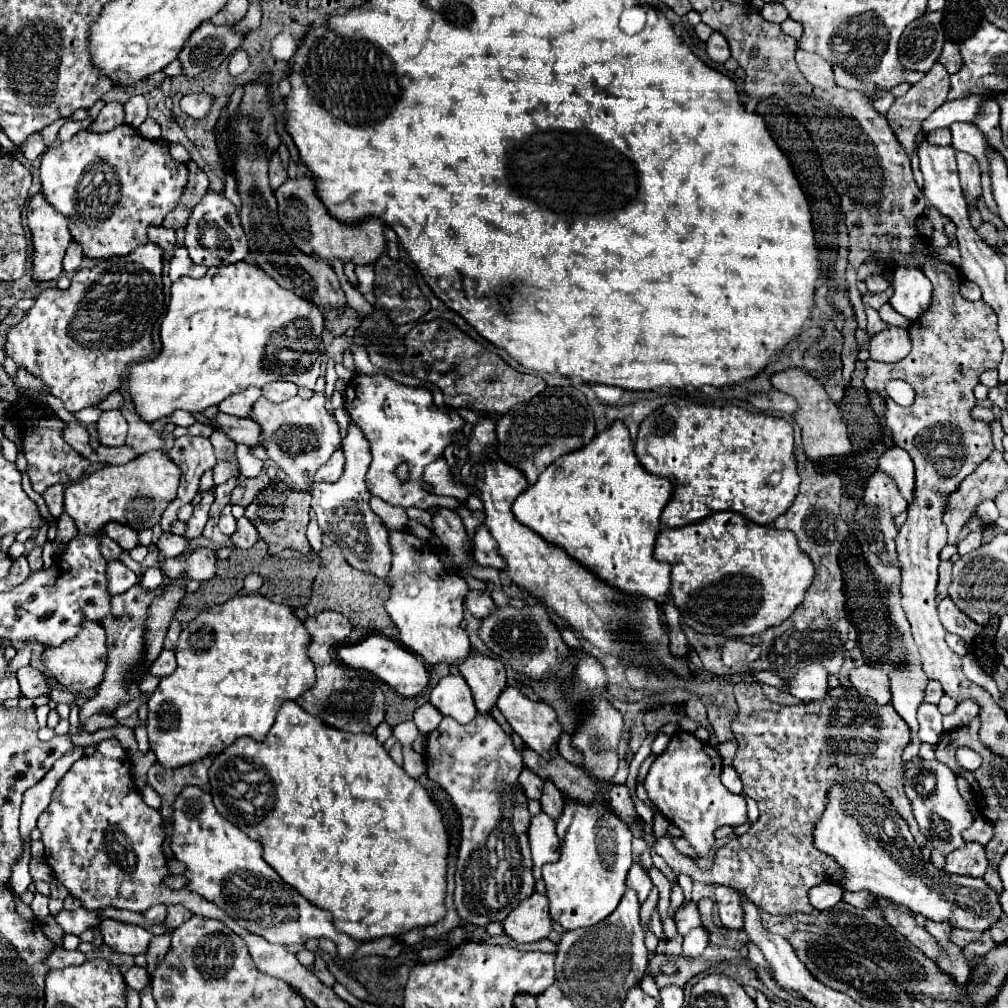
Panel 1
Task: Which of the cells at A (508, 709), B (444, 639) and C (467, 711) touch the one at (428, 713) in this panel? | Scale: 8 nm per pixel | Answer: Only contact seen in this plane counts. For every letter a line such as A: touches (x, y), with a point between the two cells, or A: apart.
A: apart
B: apart
C: touches (436, 708)

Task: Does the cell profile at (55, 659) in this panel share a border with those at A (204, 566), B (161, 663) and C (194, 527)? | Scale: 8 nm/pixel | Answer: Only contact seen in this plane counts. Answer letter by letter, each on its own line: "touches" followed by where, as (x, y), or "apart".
A: apart
B: apart
C: apart

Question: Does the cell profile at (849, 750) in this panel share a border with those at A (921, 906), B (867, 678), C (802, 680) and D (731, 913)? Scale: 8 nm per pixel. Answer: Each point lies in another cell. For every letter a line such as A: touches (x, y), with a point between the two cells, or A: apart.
A: touches (887, 801)
B: touches (869, 696)
C: touches (817, 701)
D: touches (731, 887)

